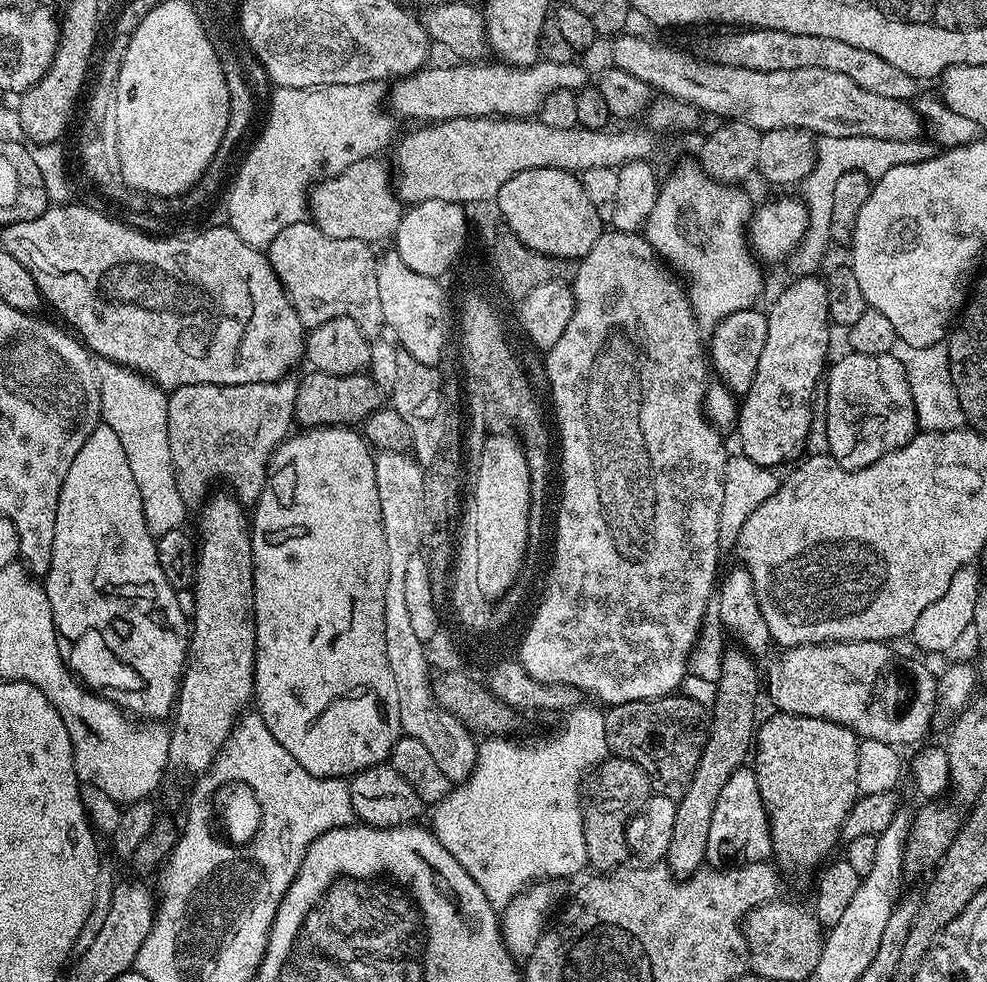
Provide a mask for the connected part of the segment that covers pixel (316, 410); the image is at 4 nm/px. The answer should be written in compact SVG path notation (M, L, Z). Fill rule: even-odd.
M308 370L304 377L299 377L296 385L296 401L294 402L294 420L301 429L335 428L337 426L360 426L364 419L374 410L385 407L385 389L374 382L374 378L367 371L354 374L326 374Z

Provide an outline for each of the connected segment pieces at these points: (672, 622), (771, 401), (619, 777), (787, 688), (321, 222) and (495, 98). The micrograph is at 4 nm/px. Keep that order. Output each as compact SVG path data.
M605 230L605 231L603 231L603 232L601 232L601 233L600 233L600 237L599 237L599 238L598 238L598 242L594 242L594 246L590 246L590 250L589 250L589 251L588 251L588 252L587 252L587 253L586 253L586 255L584 255L584 256L583 256L583 257L582 257L582 259L581 259L581 260L580 260L580 261L579 261L579 263L577 263L577 266L576 266L576 276L575 276L575 277L574 277L574 279L573 279L573 280L572 280L572 281L571 281L571 282L570 282L570 287L571 287L571 289L572 289L572 293L573 293L573 294L574 294L574 298L575 298L575 299L576 299L576 309L575 309L575 310L574 310L574 314L573 314L573 315L572 315L572 317L571 317L571 318L570 318L570 322L566 322L566 330L562 330L562 338L558 338L558 342L554 342L554 346L553 346L553 347L552 347L552 349L553 349L553 354L552 354L552 358L551 358L551 360L549 360L549 362L547 362L547 363L545 363L545 364L544 364L544 371L546 371L546 372L547 372L547 374L548 374L548 380L549 380L549 382L550 382L550 383L552 383L552 404L553 404L553 406L554 406L554 407L556 407L556 424L557 424L557 426L558 426L558 427L560 427L560 476L561 476L561 478L562 478L562 479L564 479L564 481L562 481L562 482L561 482L561 484L560 484L560 509L558 509L558 510L557 510L557 512L556 512L556 557L554 557L554 558L553 558L553 560L552 560L552 573L550 573L550 574L549 574L549 576L548 576L548 589L546 589L546 590L545 590L545 592L544 592L544 597L542 597L542 598L541 598L541 600L540 600L540 605L538 605L538 606L537 606L537 608L536 608L536 613L534 613L534 614L533 614L533 616L532 616L532 625L530 625L530 626L529 626L529 628L528 628L528 629L526 629L526 630L525 630L525 632L524 632L524 637L522 637L522 635L521 635L521 636L520 636L520 637L519 637L519 640L518 640L518 645L519 645L519 644L520 644L520 656L519 656L519 655L518 655L518 663L520 663L520 665L521 665L521 666L522 666L522 667L523 667L523 668L525 668L525 670L526 670L526 671L527 671L527 672L529 672L529 674L531 674L531 675L532 675L532 676L533 676L533 677L534 677L534 679L535 679L535 680L537 680L537 681L538 681L538 682L542 682L542 683L543 683L543 684L559 684L559 685L561 685L561 686L563 686L563 687L566 687L566 688L575 688L575 689L576 689L576 691L577 691L577 692L579 692L579 693L581 693L581 694L583 694L583 695L584 695L584 696L585 696L585 697L588 697L588 696L593 696L593 698L594 698L594 699L596 699L596 700L601 700L601 702L600 702L600 701L596 701L596 702L599 702L599 703L600 703L600 704L601 704L601 705L604 705L604 706L611 706L611 705L613 705L613 704L621 704L621 703L622 703L622 702L638 702L638 701L639 701L639 700L653 700L653 699L654 699L654 698L658 698L658 697L659 697L659 696L670 696L670 695L673 695L673 693L675 693L675 692L676 692L676 691L677 691L677 689L679 689L679 687L680 687L680 684L681 684L681 682L683 682L683 681L684 681L684 678L685 678L685 676L687 676L687 675L689 675L689 672L690 672L690 668L688 668L688 659L690 659L690 658L691 658L691 656L692 656L692 647L694 647L694 646L695 646L695 644L696 644L696 639L698 639L698 638L699 638L699 636L700 636L700 627L702 627L702 626L703 626L703 624L704 624L704 607L706 607L706 606L707 606L707 604L708 604L708 599L710 599L710 598L711 598L711 596L712 596L712 599L713 599L713 596L714 596L714 585L715 585L715 584L716 584L716 583L717 583L717 580L718 580L718 572L717 572L717 576L716 576L716 563L718 563L718 562L719 562L719 560L720 560L720 559L722 559L722 553L721 553L721 551L720 551L720 548L719 548L719 543L718 543L718 528L719 528L719 511L720 511L720 509L722 509L722 494L723 494L723 472L724 472L724 471L725 471L725 470L726 470L726 464L727 464L727 460L728 460L728 458L729 458L729 455L730 455L730 452L729 452L729 449L728 449L728 450L726 450L726 449L724 449L724 440L723 440L723 438L722 438L722 437L720 437L720 436L723 436L723 435L721 435L721 433L720 433L720 432L719 432L719 431L718 431L718 429L716 429L716 427L714 427L714 425L713 425L713 424L712 424L712 423L710 423L710 421L708 421L708 415L707 415L707 414L705 414L705 413L704 413L704 396L705 396L705 395L706 395L706 393L708 393L708 389L709 389L709 387L710 387L710 379L709 379L709 380L708 380L708 372L709 372L709 376L710 376L710 364L709 364L709 361L708 361L708 360L707 360L707 359L706 359L706 344L705 344L705 341L704 341L704 344L703 344L703 342L702 342L702 341L700 341L700 336L702 336L702 329L700 329L700 327L699 327L699 326L698 326L698 322L697 322L697 321L696 321L696 319L695 319L695 318L694 318L694 310L693 310L693 309L692 309L692 304L691 304L691 303L690 303L690 302L689 302L689 301L688 301L688 293L687 293L687 291L686 291L686 289L685 289L685 287L684 287L684 285L683 285L683 283L681 283L681 281L680 281L680 280L679 280L679 279L677 279L677 277L676 277L676 276L675 276L675 275L674 275L674 273L673 273L673 271L672 271L672 269L671 269L671 268L669 268L669 267L668 267L668 265L667 265L667 264L665 264L665 263L664 263L664 261L663 261L663 260L661 260L661 258L660 258L660 255L659 255L659 254L658 254L658 253L657 253L657 252L656 252L656 251L655 251L655 250L654 250L654 249L652 249L652 247L651 247L651 246L650 246L650 242L649 242L649 241L648 241L648 240L647 240L647 238L646 238L646 237L644 237L644 236L643 236L643 234L641 234L641 233L640 233L640 232L617 232L617 231L615 231L615 230Z
M819 275L797 276L793 284L786 285L777 294L772 309L767 309L766 346L762 346L762 358L758 358L758 374L754 374L754 386L750 386L750 390L738 404L739 451L754 462L773 470L779 469L779 464L791 465L805 455L808 431L814 425L812 395L825 375L826 365L829 363L828 343L832 340L833 332L828 319L824 280Z
M605 758L595 765L591 776L586 784L586 799L582 804L586 854L589 865L593 869L596 867L597 873L607 874L621 867L627 861L624 859L629 859L630 849L626 835L628 821L648 801L650 785L648 775L633 760Z
M842 640L827 644L800 644L796 648L784 648L781 656L766 672L766 696L772 699L773 709L789 712L791 716L822 718L841 724L863 739L877 739L895 746L919 745L932 719L938 713L938 680L935 675L920 672L916 680L907 684L900 680L896 669L896 656L882 640Z
M380 158L354 162L346 170L328 180L319 181L308 193L308 210L311 223L330 238L354 238L375 245L375 240L395 237L396 227L405 209L394 191L390 168Z
M540 58L529 68L513 68L503 62L451 62L445 68L425 66L419 72L412 72L397 79L396 84L386 96L386 104L397 117L405 116L412 122L435 122L453 120L467 116L499 116L501 118L532 118L539 113L542 102L554 90L565 88L571 92L585 87L589 83L588 72L579 62L559 64Z

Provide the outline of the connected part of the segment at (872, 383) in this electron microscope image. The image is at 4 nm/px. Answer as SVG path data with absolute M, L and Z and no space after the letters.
M849 351L836 365L827 369L828 397L826 398L826 418L822 421L824 436L828 439L827 451L833 460L844 468L865 468L878 458L906 446L918 431L914 398L906 382L904 367L896 354L858 354Z

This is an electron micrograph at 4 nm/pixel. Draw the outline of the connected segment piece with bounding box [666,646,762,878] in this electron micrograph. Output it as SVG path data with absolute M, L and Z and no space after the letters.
M731 646L724 652L724 657L720 660L720 676L715 677L716 682L716 701L710 706L710 723L708 725L708 741L704 744L702 750L702 758L698 758L698 766L694 770L694 778L690 778L690 786L686 786L686 790L682 794L682 798L676 801L676 813L674 814L674 831L670 834L670 850L666 857L666 863L668 868L672 871L672 875L677 878L687 878L692 873L697 872L705 863L708 854L708 839L710 838L710 818L714 814L714 806L718 802L718 794L722 794L722 786L726 786L726 782L738 771L739 768L745 767L747 758L749 759L750 753L754 748L754 729L757 727L758 719L756 720L756 699L762 696L762 676L756 673L756 664L751 655L745 652L743 648L739 646Z

